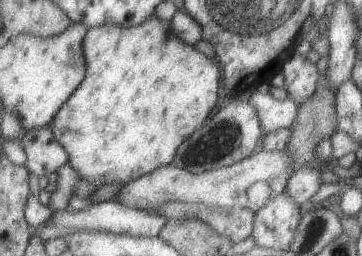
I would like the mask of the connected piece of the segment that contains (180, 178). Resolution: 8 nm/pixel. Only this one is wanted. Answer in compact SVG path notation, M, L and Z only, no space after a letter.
M263 148L230 167L223 167L200 175L179 168L173 164L132 180L120 188L116 196L131 207L145 210L159 207L164 203L203 203L210 207L245 207L257 212L267 206L272 199L281 196L288 189L288 180L295 173L292 170L294 159L287 150L269 151Z

